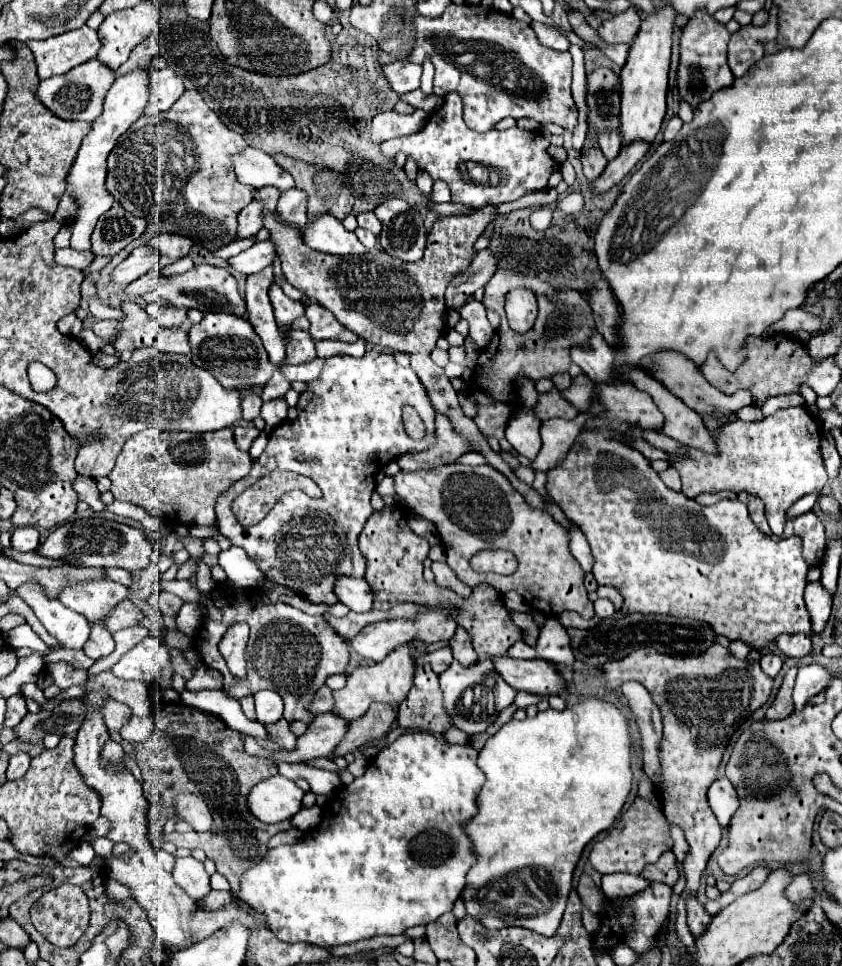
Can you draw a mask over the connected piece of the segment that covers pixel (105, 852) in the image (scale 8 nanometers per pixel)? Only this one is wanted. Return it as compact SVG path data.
M84 835L82 841L89 843L96 853L104 858L110 857L112 854L114 843L109 839L104 839L104 837L96 837L96 839L94 839L94 837L90 837L90 835Z

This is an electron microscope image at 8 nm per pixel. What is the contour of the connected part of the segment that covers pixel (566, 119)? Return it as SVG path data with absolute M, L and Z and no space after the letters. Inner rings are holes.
M450 3L440 17L412 13L408 23L416 35L416 51L404 59L420 65L424 59L434 63L434 93L446 97L456 91L462 97L464 121L470 129L484 133L504 117L530 117L574 131L578 109L570 93L572 55L540 45L528 23L520 23L494 7L468 3Z

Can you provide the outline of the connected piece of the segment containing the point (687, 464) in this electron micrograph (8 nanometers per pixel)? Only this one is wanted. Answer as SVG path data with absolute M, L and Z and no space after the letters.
M788 407L778 409L762 421L746 423L732 421L724 425L720 435L714 435L718 441L718 455L708 455L704 451L696 451L680 445L678 441L660 435L660 433L640 433L650 445L676 453L678 449L686 449L690 455L674 463L682 477L682 493L688 497L696 497L700 493L718 493L718 491L746 491L764 501L766 519L774 535L782 535L782 527L786 523L788 509L806 493L820 491L826 483L826 469L820 453L820 427L816 419L808 413L806 407Z

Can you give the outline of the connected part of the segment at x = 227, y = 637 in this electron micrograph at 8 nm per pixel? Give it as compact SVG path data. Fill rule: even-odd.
M234 621L228 631L222 635L220 643L218 643L218 651L222 653L222 657L228 663L228 669L238 675L244 677L244 649L246 649L246 641L248 641L248 623L244 621Z

